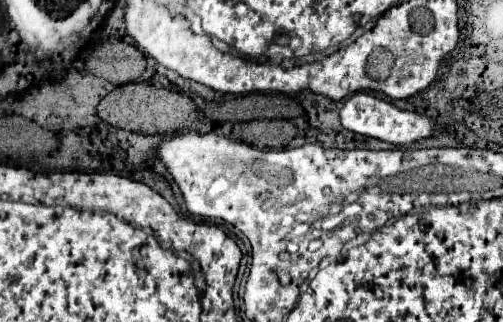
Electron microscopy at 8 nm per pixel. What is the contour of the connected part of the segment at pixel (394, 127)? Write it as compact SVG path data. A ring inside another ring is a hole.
M354 93L352 97L348 97L340 109L340 119L342 119L342 125L354 133L376 137L394 145L406 145L406 143L430 137L436 131L436 123L432 123L428 117L422 117L410 111L400 111L390 101L378 99L370 93Z

